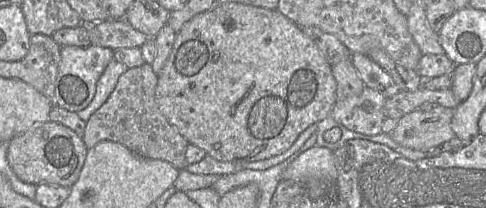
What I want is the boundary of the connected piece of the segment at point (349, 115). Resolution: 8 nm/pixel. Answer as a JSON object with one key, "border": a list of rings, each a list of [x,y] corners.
{"border":[[[365,85],[360,95],[336,100],[330,116],[349,130],[374,136],[382,132],[386,99],[381,92]]]}

